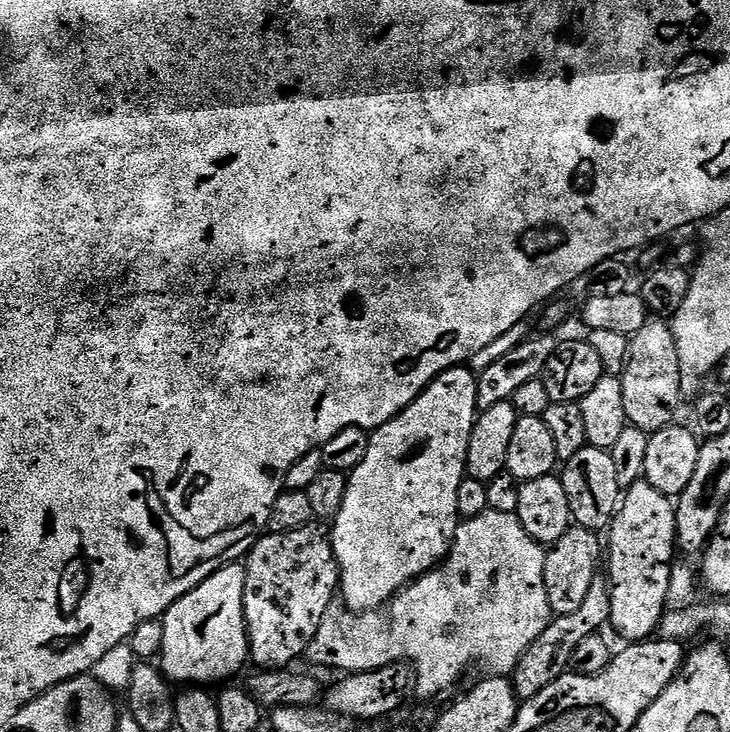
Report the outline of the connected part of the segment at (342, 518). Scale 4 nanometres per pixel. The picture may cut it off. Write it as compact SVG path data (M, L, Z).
M471 367L451 368L433 380L410 407L402 409L394 419L369 435L370 450L366 450L366 458L348 476L346 502L342 502L342 510L338 510L330 524L334 554L340 567L339 591L343 603L352 611L383 609L413 580L443 564L452 549L452 540L461 523L456 488L466 478L470 434L478 415L476 377Z

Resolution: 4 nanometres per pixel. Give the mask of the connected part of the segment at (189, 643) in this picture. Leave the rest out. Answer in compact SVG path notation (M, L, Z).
M240 562L228 564L165 610L158 667L169 682L176 686L219 685L231 681L228 679L244 663L249 663L248 627L244 621L245 590L245 565Z

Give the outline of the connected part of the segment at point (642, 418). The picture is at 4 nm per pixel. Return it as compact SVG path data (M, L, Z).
M649 322L646 326L642 326L642 330L638 330L636 335L631 337L632 349L628 355L628 365L622 377L622 399L626 402L626 418L629 425L646 433L654 433L663 428L668 428L677 419L676 411L680 408L680 396L682 397L682 389L680 386L680 367L678 366L678 346L674 342L674 334L671 327L664 322Z

